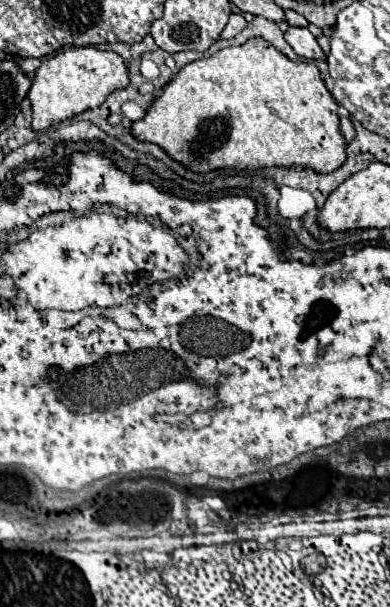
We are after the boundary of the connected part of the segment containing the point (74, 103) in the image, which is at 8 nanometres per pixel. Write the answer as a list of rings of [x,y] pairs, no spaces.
[[[68,47],[50,55],[38,67],[28,99],[32,103],[32,129],[42,131],[60,121],[72,119],[88,109],[100,107],[118,89],[128,87],[128,67],[118,53],[96,47]]]

